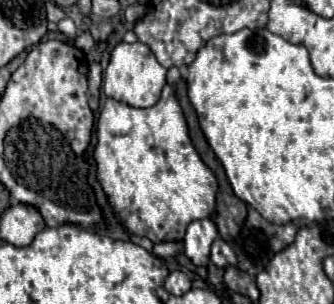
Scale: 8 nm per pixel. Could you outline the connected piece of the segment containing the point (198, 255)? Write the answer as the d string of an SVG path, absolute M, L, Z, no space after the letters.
M209 218L193 220L187 226L187 232L183 238L187 258L197 266L207 264L209 262L209 250L211 250L211 244L215 238L217 238L217 226Z

